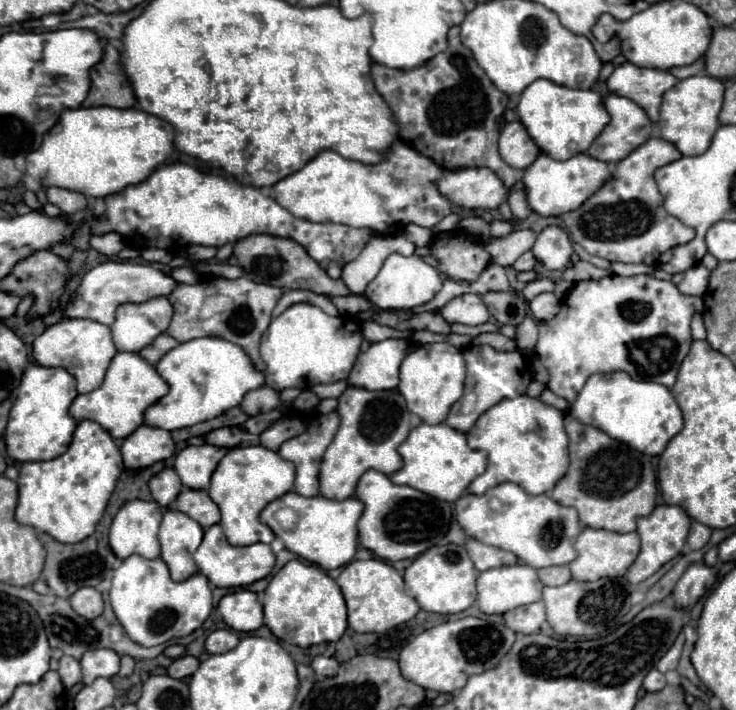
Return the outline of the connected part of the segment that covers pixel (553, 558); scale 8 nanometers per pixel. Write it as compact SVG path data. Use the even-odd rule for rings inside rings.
M505 482L483 496L465 494L455 502L457 520L467 536L487 542L489 546L499 546L501 550L513 552L523 564L533 568L561 566L567 564L573 556L575 538L581 532L577 510L571 506L559 506L547 494L531 496L521 486ZM491 500L501 504L501 508L493 508Z

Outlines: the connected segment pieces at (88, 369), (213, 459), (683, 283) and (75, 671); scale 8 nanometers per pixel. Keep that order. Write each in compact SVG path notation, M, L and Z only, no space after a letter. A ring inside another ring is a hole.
M61 320L47 328L41 336L33 342L33 358L41 366L61 366L69 370L69 374L77 380L79 394L91 392L99 388L99 382L103 382L103 374L107 372L107 366L111 364L111 358L117 354L111 328L93 320Z
M211 444L203 446L187 446L175 458L175 472L181 482L193 490L207 490L211 484L211 474L219 460L229 452L229 448L219 448Z
M697 264L681 274L673 276L673 284L679 288L679 292L689 296L703 296L709 284L709 270L703 264Z
M63 656L59 660L59 676L61 676L61 682L63 682L65 690L69 690L71 686L83 682L83 674L81 674L79 660L75 660L71 656Z

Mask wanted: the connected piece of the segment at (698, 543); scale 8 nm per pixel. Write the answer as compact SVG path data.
M693 522L691 524L691 532L689 532L689 538L687 538L687 544L691 550L701 550L711 538L711 528L709 526L703 526L701 522Z

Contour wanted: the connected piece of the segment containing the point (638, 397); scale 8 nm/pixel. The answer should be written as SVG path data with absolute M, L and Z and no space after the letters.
M615 372L611 376L591 376L585 388L579 392L577 402L573 402L571 416L583 424L591 424L603 430L611 438L625 442L627 446L647 456L663 454L667 442L683 428L681 410L675 398L669 394L669 388L657 382L637 382L625 372Z

